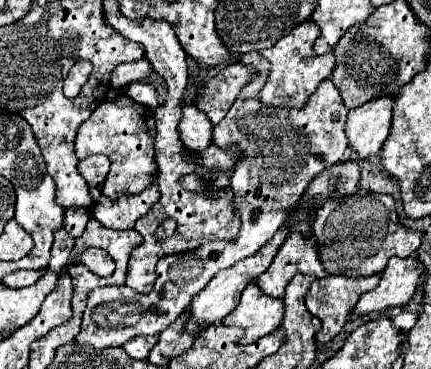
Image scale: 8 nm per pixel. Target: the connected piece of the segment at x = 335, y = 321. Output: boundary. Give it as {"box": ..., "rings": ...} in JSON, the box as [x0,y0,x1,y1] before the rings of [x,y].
{"box":[306,274,380,344],"rings":[[[374,274],[374,276],[366,276],[366,278],[348,278],[348,276],[326,276],[326,278],[320,278],[320,280],[314,280],[310,284],[310,290],[306,294],[306,308],[312,316],[316,316],[320,322],[322,322],[322,330],[316,334],[316,340],[326,344],[330,340],[334,340],[344,324],[348,322],[348,316],[350,312],[354,310],[358,298],[368,292],[368,290],[374,290],[380,282],[380,276]]]}

